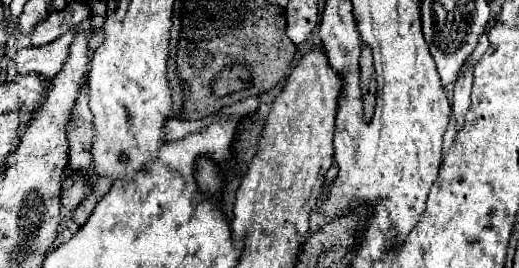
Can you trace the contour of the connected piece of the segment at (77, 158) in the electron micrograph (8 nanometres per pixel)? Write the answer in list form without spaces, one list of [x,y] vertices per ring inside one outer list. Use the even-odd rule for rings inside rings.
[[[83,82],[79,90],[79,98],[73,106],[73,114],[67,128],[69,138],[69,166],[71,170],[83,170],[91,164],[91,142],[93,142],[93,116],[87,106],[87,82]]]

